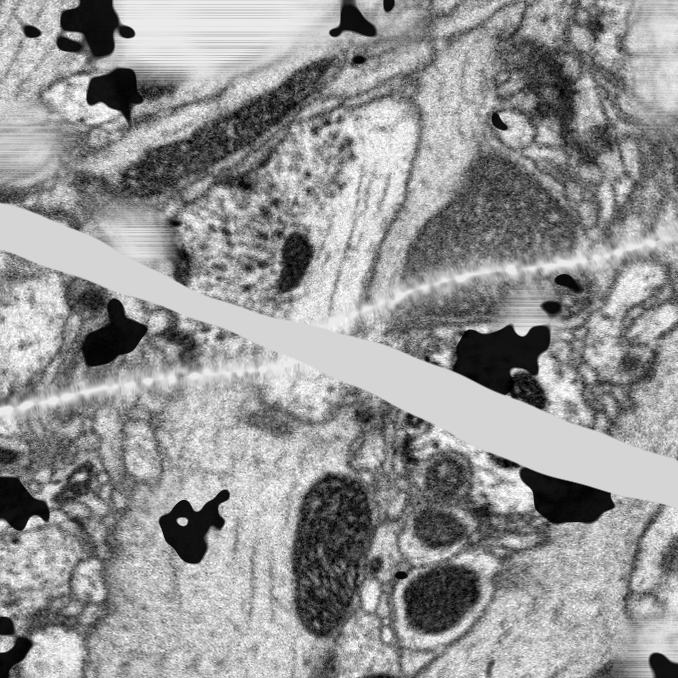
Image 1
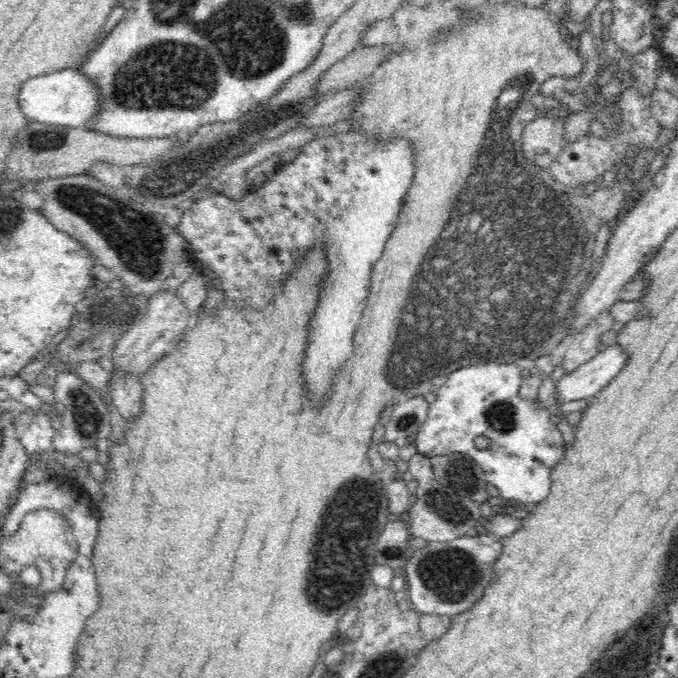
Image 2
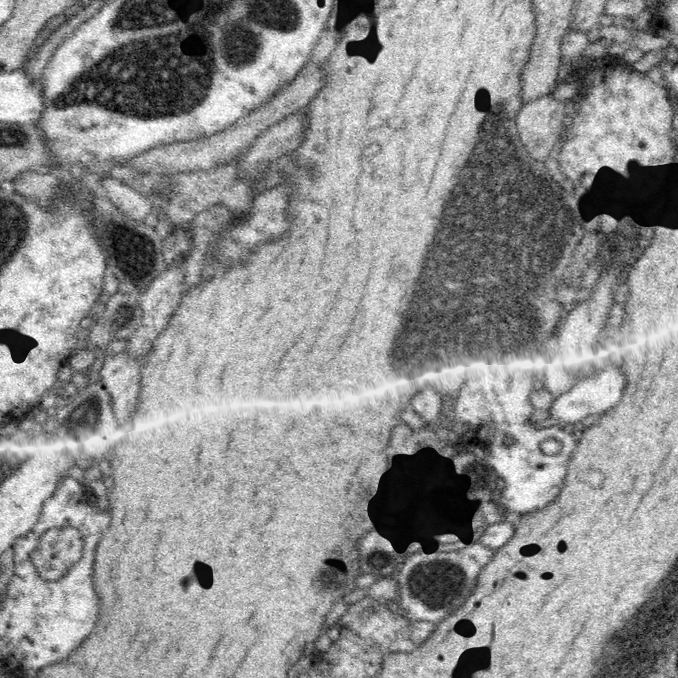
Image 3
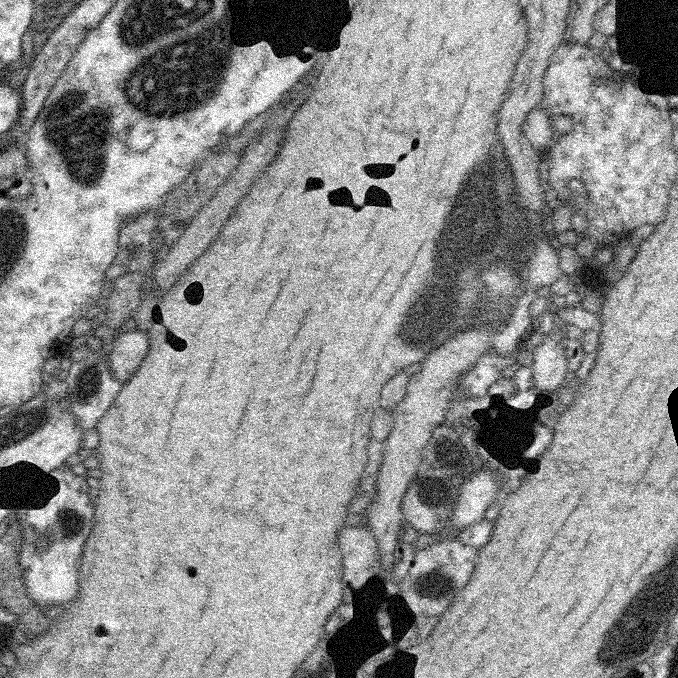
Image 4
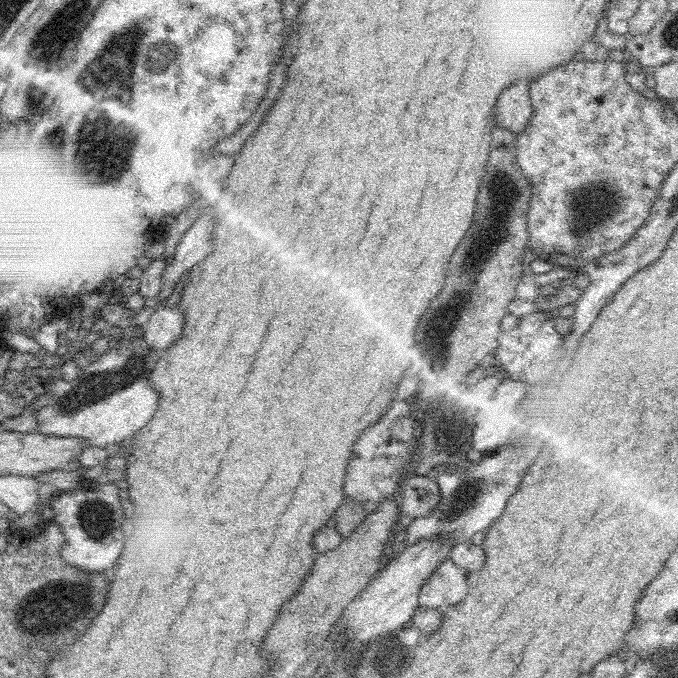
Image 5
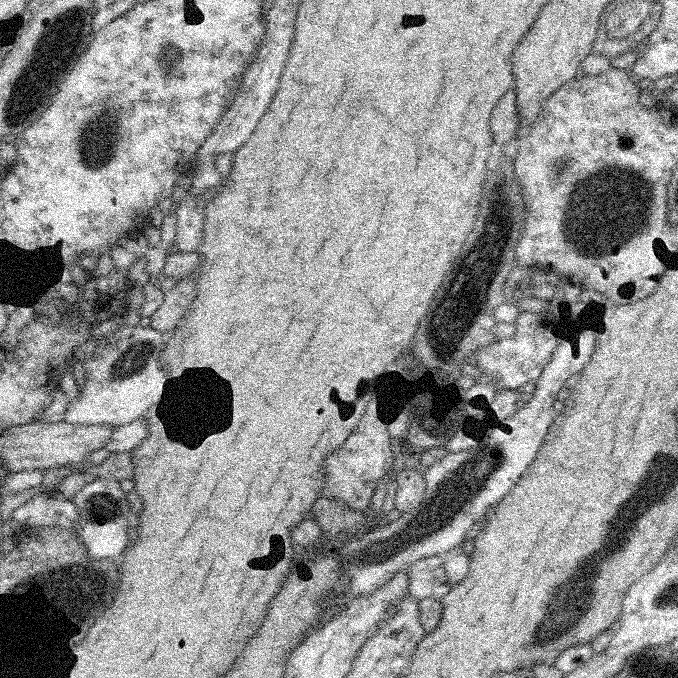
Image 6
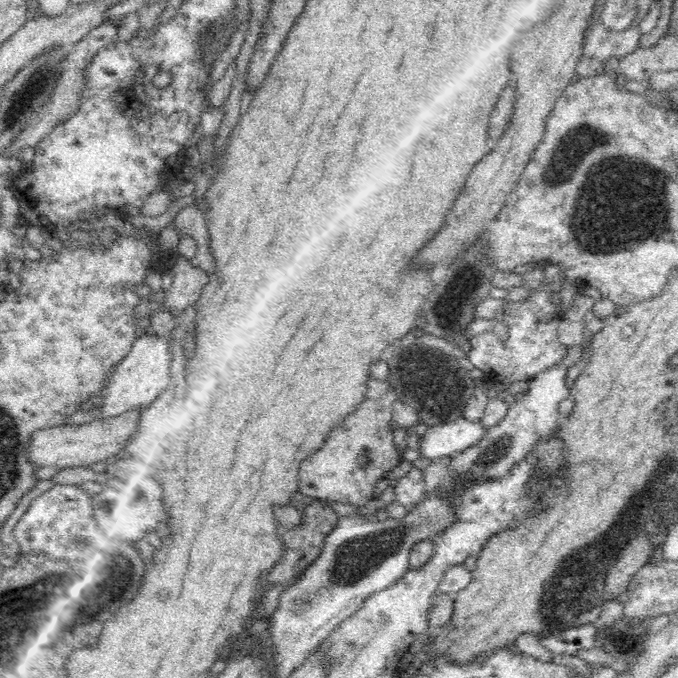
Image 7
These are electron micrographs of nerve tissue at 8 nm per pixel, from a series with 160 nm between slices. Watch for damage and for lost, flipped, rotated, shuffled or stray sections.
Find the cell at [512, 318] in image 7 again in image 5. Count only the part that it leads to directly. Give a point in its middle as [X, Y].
[531, 352]

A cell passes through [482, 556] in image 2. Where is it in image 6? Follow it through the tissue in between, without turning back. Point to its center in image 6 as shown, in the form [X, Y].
[427, 579]

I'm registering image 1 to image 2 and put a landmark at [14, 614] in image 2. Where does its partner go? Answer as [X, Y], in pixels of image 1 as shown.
[14, 606]

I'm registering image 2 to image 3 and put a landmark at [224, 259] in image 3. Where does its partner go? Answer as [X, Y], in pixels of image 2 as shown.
[245, 242]

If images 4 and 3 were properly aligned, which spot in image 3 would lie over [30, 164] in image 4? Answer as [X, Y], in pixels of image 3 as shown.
[28, 153]

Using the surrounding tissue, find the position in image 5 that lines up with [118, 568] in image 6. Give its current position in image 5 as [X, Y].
[124, 572]

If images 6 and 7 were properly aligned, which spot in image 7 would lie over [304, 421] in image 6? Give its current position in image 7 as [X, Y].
[309, 414]

